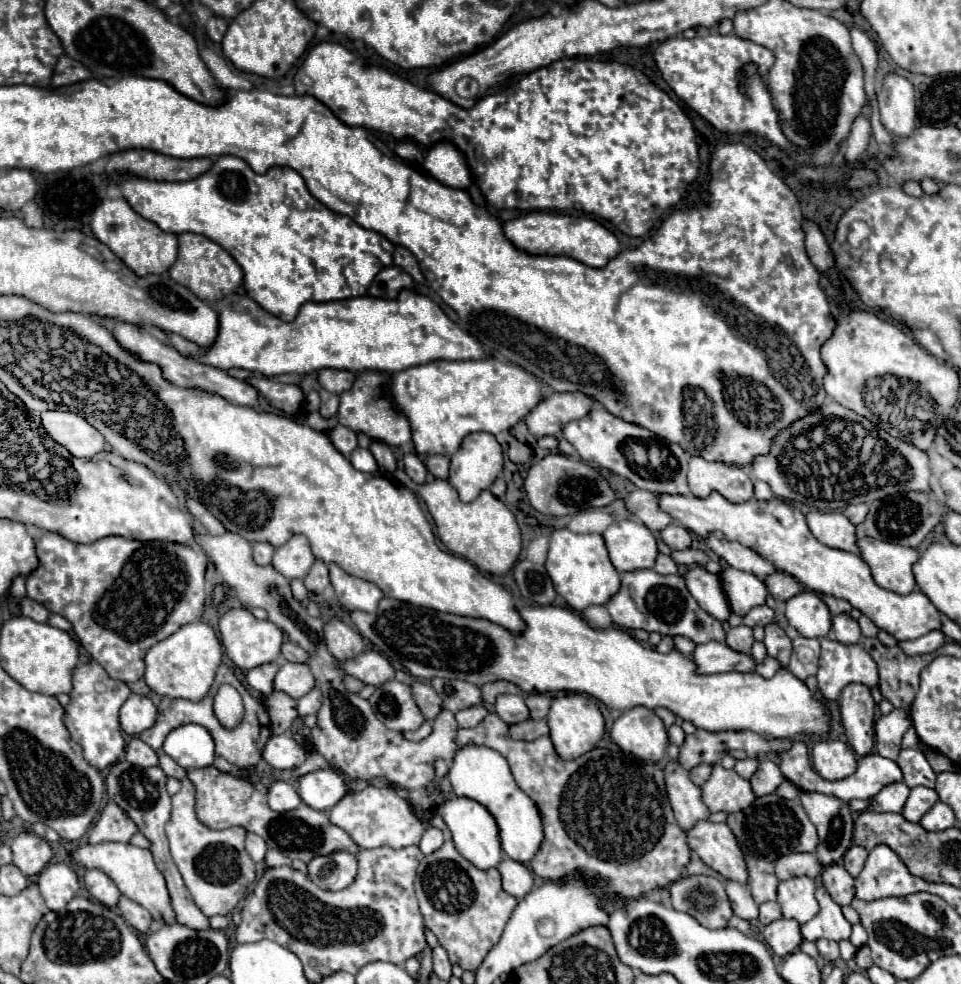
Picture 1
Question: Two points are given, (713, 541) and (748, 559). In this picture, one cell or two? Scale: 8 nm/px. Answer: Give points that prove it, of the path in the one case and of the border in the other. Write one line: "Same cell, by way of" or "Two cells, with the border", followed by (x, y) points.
Same cell, by way of (743, 555)

